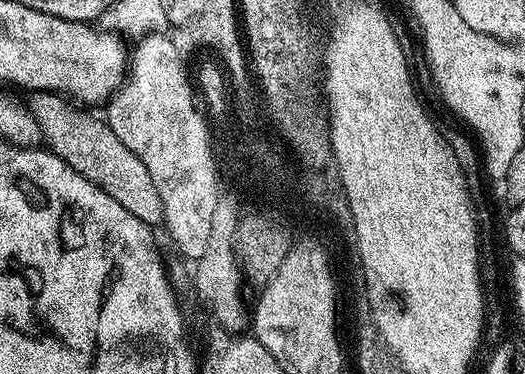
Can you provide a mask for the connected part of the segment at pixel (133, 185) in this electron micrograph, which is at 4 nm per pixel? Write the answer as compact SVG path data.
M29 92L27 96L29 109L35 114L35 122L39 122L48 151L63 158L63 162L92 187L111 194L114 204L120 204L122 212L135 214L135 218L146 226L160 225L165 218L163 202L159 199L159 190L155 190L155 182L151 182L151 174L147 174L147 166L143 166L132 150L123 146L123 141L102 117L100 120L97 116L88 116L61 99L56 92Z

